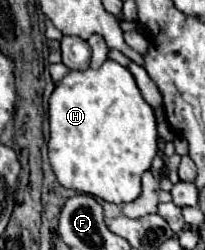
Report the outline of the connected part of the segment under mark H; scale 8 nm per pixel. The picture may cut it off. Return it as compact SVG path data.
M105 60L97 70L69 72L49 98L49 126L49 160L61 186L113 204L133 202L141 194L141 174L151 168L157 156L157 122L153 108L143 100L133 74L125 66Z

